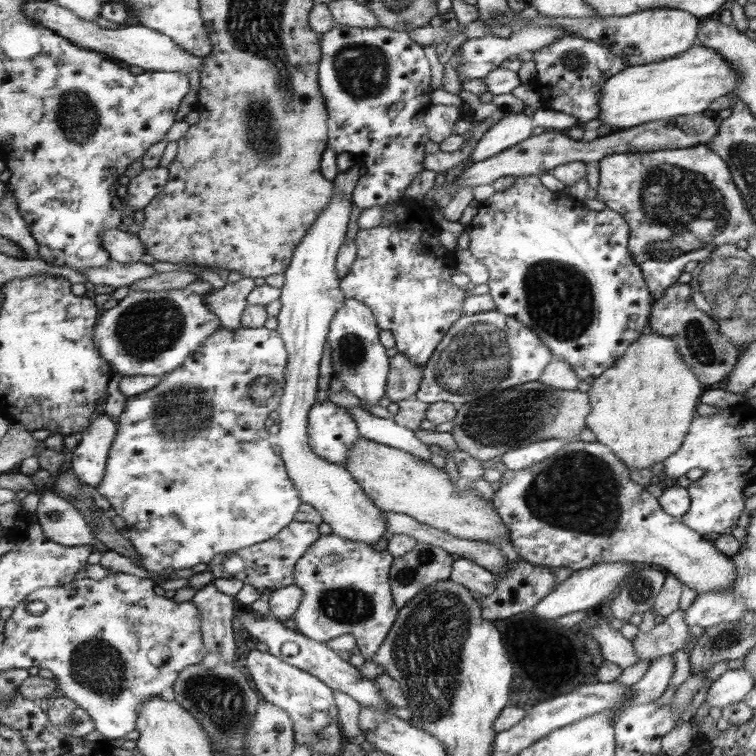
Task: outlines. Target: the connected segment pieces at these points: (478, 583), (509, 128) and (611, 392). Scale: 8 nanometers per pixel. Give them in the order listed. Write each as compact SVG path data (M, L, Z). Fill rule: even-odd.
M460 557L452 563L449 579L466 585L466 588L481 596L493 594L498 582L495 574L464 557Z
M523 112L506 115L504 119L493 124L492 128L484 133L484 137L476 143L470 156L472 163L484 162L516 146L518 142L527 140L532 136L534 128L533 118Z
M645 327L636 342L632 343L625 355L618 358L612 368L604 371L592 384L589 393L593 411L588 417L588 426L600 444L613 449L627 468L651 468L656 462L663 462L681 450L689 432L690 422L696 416L700 404L702 384L696 373L687 365L678 351L676 341L662 336Z

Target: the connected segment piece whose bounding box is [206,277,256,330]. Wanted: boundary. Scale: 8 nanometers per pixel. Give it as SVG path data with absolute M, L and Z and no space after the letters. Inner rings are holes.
M243 277L238 282L227 282L223 288L213 289L206 296L208 307L221 319L221 326L236 330L242 327L241 316L249 305L246 301L254 290L252 278Z

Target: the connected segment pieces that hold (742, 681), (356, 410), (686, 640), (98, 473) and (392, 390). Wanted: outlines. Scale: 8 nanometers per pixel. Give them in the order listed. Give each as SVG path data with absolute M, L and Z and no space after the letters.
M728 669L712 682L706 700L713 707L724 708L728 704L744 701L746 695L754 690L754 678L746 669Z
M360 405L346 407L346 410L357 422L362 437L402 449L414 456L421 457L422 460L430 461L432 458L430 448L414 435L415 431L396 424L392 418L388 420L377 418Z
M676 610L648 633L640 633L632 641L634 652L641 660L653 661L660 656L670 655L678 650L688 650L693 644L692 636L685 622L685 612Z
M101 414L80 433L81 438L72 452L71 460L71 470L78 480L93 487L102 482L117 430L117 423Z
M399 352L390 357L385 394L391 402L416 398L422 377L422 369L406 353Z

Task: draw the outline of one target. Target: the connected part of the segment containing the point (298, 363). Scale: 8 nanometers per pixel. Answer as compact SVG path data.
M336 188L333 202L318 216L312 228L306 231L304 238L293 252L292 263L283 273L285 282L279 297L281 309L276 316L278 319L276 330L284 338L289 360L285 368L285 383L277 420L280 429L275 439L280 446L282 460L286 461L289 476L300 493L301 502L316 508L323 522L331 526L335 535L374 545L383 536L392 536L387 529L383 511L360 488L345 464L331 463L313 451L308 433L309 412L317 403L316 393L320 378L318 369L329 334L329 324L346 300L336 265L337 255L344 246L348 232L350 215L352 215L352 202L346 200Z

